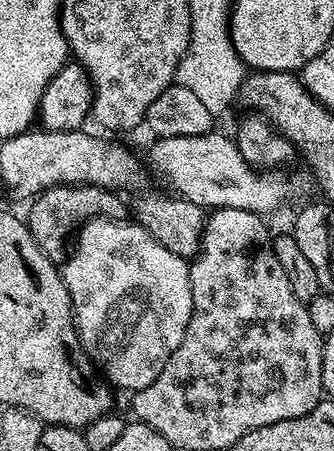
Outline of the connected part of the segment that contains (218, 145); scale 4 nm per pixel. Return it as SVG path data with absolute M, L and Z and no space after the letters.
M212 130L196 137L155 138L150 147L148 167L162 179L167 179L181 198L203 209L231 207L259 213L274 211L286 199L290 187L278 169L255 169L242 157L237 142Z

